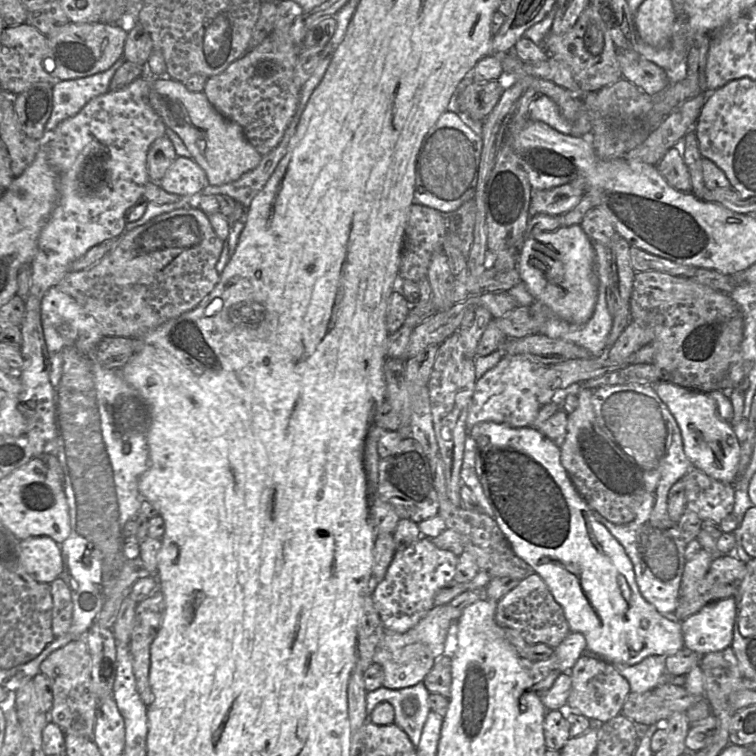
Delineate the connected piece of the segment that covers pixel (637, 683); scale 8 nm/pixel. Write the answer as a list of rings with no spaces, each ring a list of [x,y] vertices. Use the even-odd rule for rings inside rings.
[[[648,656],[634,665],[610,662],[627,679],[631,692],[644,693],[654,689],[665,677],[665,656]]]

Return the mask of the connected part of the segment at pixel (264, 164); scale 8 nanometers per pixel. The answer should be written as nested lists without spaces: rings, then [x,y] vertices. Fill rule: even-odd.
[[[290,121],[280,144],[266,155],[262,155],[262,160],[257,167],[244,173],[236,181],[220,186],[207,185],[200,195],[228,195],[244,208],[249,207],[253,198],[265,186],[285,156],[288,144],[297,131],[298,123],[297,121]]]

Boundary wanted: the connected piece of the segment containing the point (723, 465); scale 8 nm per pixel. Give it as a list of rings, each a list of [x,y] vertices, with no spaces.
[[[665,380],[654,383],[653,388],[674,416],[692,465],[716,480],[733,484],[739,475],[740,442],[731,423],[719,417],[715,400],[708,393]]]

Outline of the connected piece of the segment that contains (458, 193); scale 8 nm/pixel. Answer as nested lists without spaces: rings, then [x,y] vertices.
[[[445,111],[424,137],[416,162],[414,202],[429,206],[444,213],[451,213],[476,192],[483,148],[482,135],[475,133],[455,111]]]

